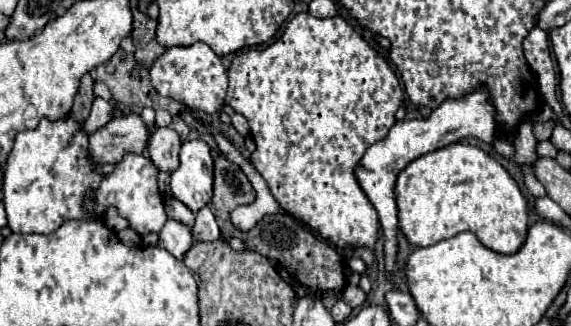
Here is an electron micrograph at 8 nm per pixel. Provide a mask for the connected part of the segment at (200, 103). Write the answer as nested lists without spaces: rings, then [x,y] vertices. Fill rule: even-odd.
[[[194,43],[188,47],[170,47],[166,49],[150,67],[150,79],[154,89],[164,95],[172,97],[194,111],[216,113],[224,105],[224,97],[228,91],[228,75],[220,61],[220,57],[206,45]]]

